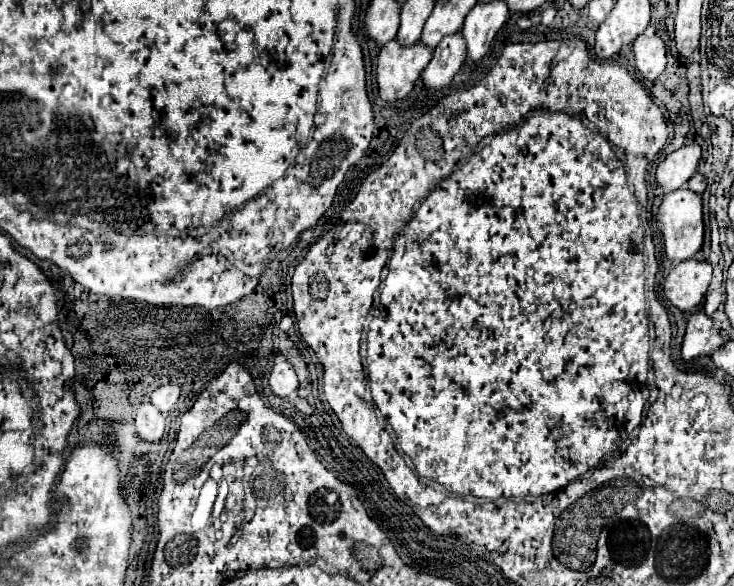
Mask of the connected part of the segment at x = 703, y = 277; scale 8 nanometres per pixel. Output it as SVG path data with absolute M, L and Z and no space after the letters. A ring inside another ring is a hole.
M685 260L671 268L663 282L665 298L681 312L693 310L705 296L711 282L711 264L701 260Z

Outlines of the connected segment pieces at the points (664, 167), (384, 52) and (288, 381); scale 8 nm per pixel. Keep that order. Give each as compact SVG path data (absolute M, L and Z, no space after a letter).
M699 144L693 146L683 146L679 150L675 150L673 154L669 154L659 166L657 166L657 174L655 180L657 184L665 190L677 190L683 184L687 184L687 180L697 172L697 164L701 158L701 148Z
M395 40L387 42L379 52L377 88L383 102L395 102L409 96L433 52L421 42L403 48Z
M285 360L277 362L271 370L269 386L277 396L283 396L283 398L295 396L297 390L299 390L299 380L297 380L297 374L295 374L293 366Z

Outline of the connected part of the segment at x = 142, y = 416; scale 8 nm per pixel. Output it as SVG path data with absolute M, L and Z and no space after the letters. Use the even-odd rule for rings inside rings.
M145 402L137 416L135 416L135 428L137 428L137 434L143 442L159 442L165 434L166 416L161 414L153 404Z

